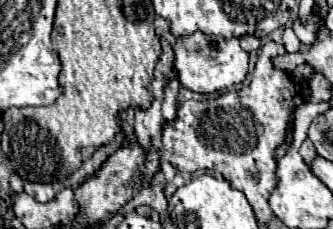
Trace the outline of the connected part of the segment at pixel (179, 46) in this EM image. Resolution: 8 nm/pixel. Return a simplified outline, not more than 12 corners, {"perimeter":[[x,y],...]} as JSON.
{"perimeter":[[196,31],[174,43],[182,87],[214,93],[242,83],[238,39]]}

